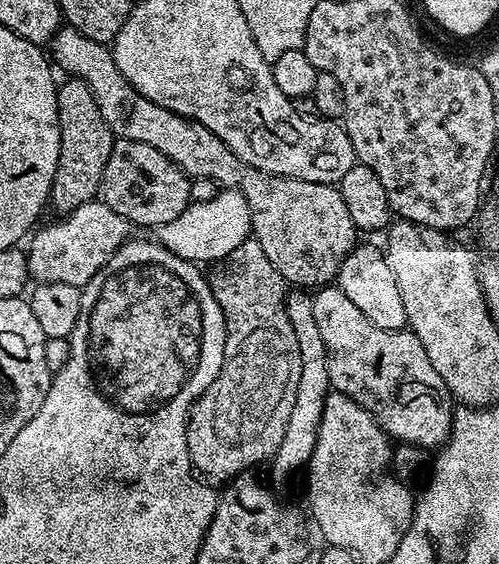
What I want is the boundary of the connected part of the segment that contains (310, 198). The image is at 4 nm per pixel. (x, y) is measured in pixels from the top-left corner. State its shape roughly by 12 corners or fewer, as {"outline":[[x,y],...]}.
{"outline":[[63,25],[53,61],[115,139],[240,191],[291,287],[337,279],[360,232],[337,185],[242,162],[140,96],[111,47]]}

